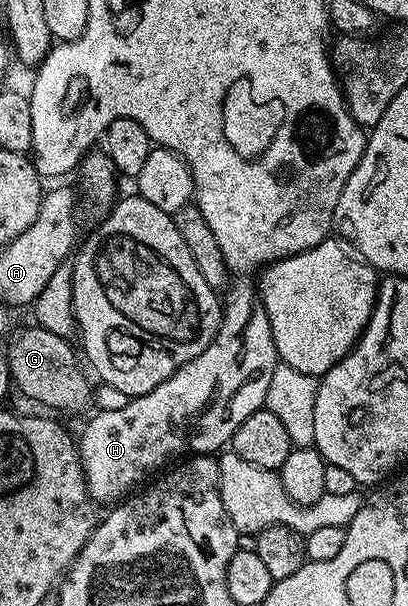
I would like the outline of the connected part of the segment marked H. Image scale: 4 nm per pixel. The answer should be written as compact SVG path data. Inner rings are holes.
M249 279L239 280L237 287L235 283L228 288L223 299L219 329L211 345L207 345L207 349L203 349L199 357L187 361L175 373L171 373L167 381L155 385L151 393L132 396L129 403L123 405L123 409L97 411L94 414L94 419L82 429L81 439L79 435L79 454L85 484L95 503L113 505L124 500L134 488L144 484L154 473L160 472L172 455L185 457L190 453L208 455L220 452L232 440L235 429L239 429L239 425L243 425L243 421L247 421L251 413L264 408L267 385L271 381L271 373L275 373L279 360L269 322L264 311L258 307L254 280L253 283Z

